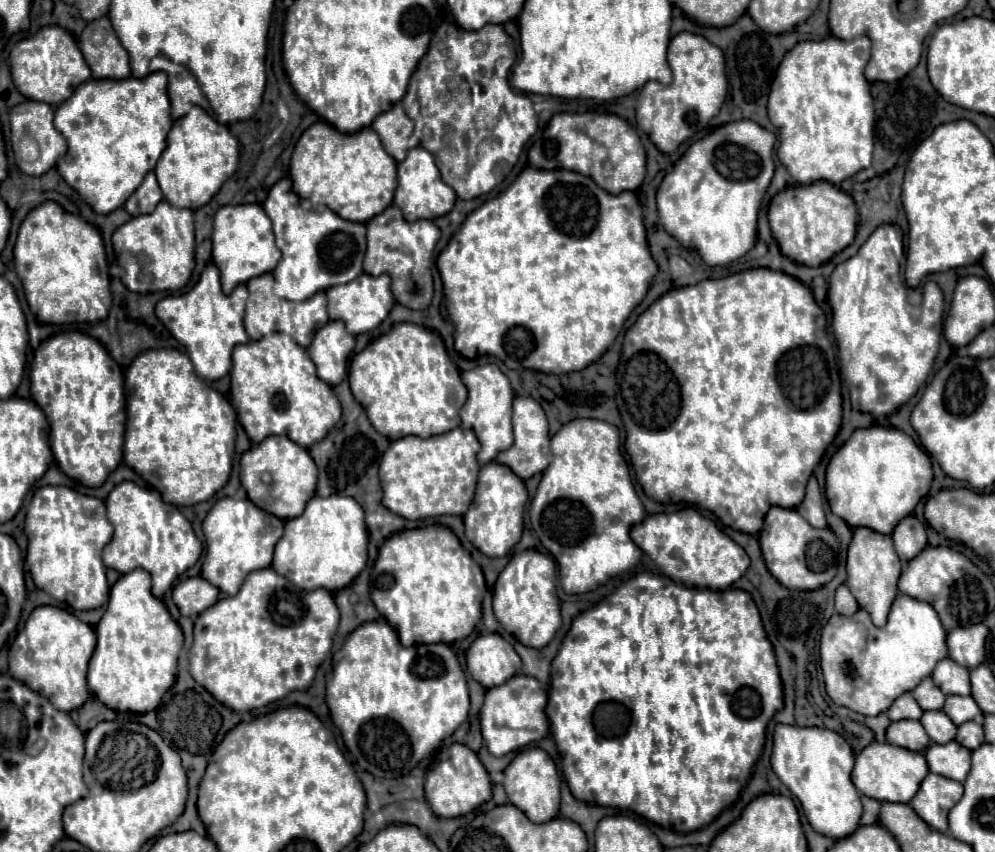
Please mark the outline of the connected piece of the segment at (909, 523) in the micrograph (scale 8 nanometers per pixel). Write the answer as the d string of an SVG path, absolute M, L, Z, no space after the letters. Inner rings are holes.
M908 515L904 517L904 521L900 521L892 533L892 541L894 541L894 549L898 553L898 557L906 563L912 557L916 557L928 543L926 543L926 529L924 525L914 517Z

